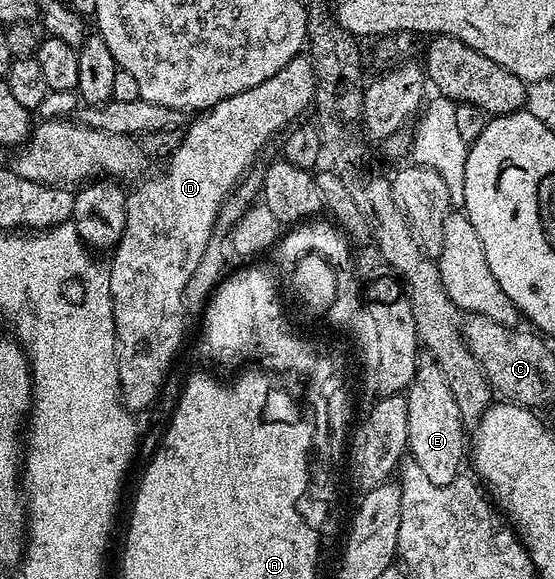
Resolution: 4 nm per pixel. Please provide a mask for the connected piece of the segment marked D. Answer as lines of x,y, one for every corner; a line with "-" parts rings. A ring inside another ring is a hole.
304,56
294,57
278,72
274,72
270,80
246,92
238,92
201,113
197,117
200,119
183,131
178,148
163,163
164,171
127,191
126,226
118,244
111,251
108,275
110,296
114,300
120,399
128,410
139,412
148,405
149,409
157,401
157,394
173,369
172,357
184,338
184,293
190,276
194,276
194,268
198,268
198,260
202,260
209,242
213,241
212,228
217,225
220,207
229,199
240,177
251,168
260,149
276,133
279,135
285,129
286,122
298,117
307,106
309,109
315,97
316,72
311,61

